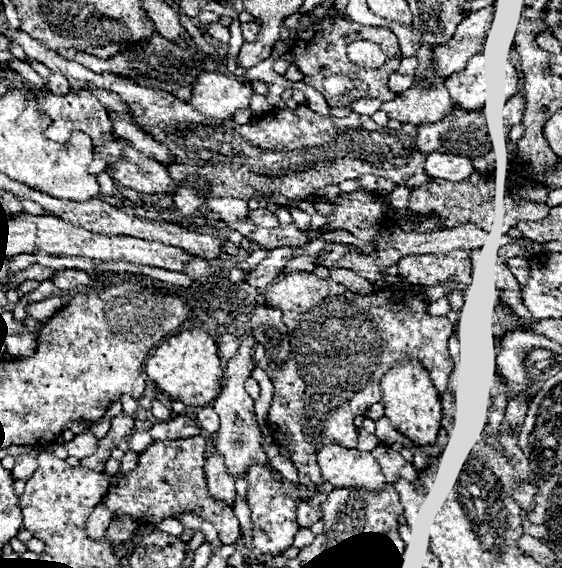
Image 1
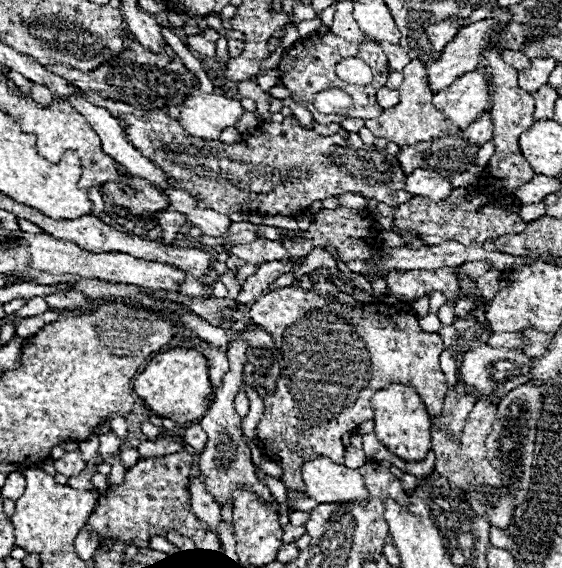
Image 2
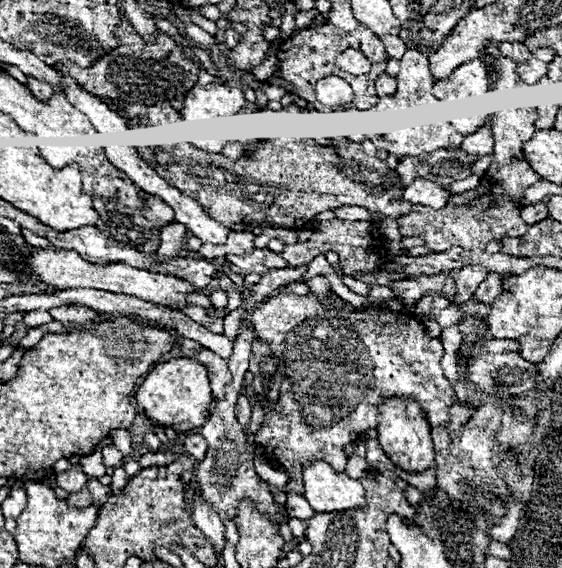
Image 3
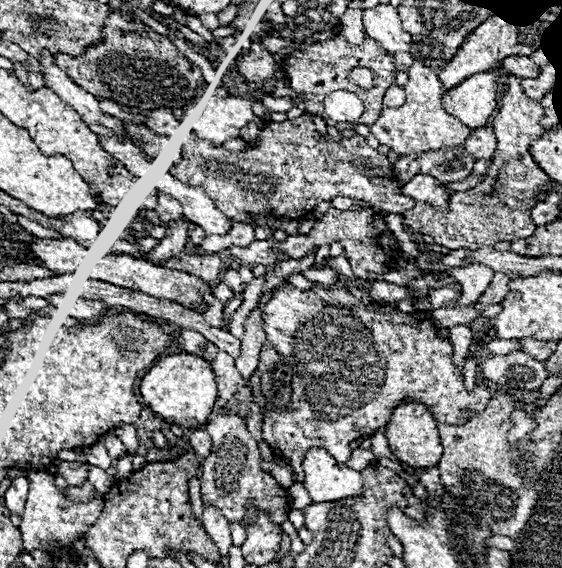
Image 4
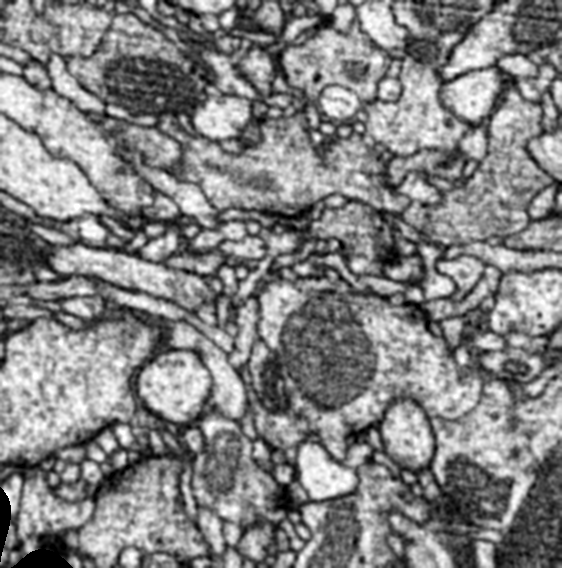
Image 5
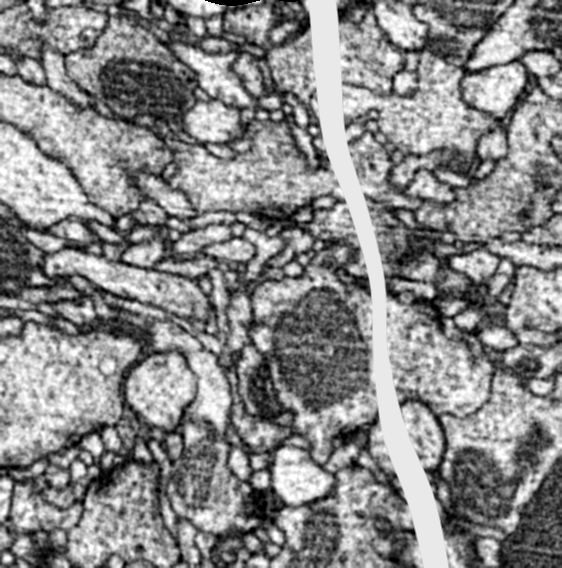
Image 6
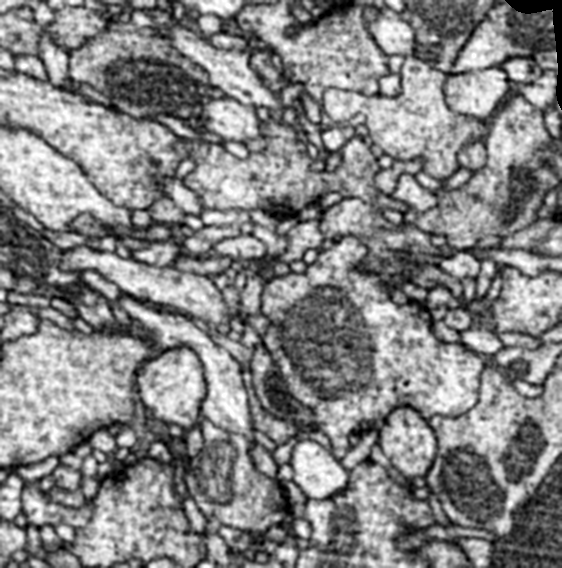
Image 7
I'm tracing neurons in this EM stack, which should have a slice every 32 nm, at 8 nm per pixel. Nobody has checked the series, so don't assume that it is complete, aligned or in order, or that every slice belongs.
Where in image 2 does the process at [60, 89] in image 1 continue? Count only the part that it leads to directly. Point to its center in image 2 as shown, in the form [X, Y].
[42, 97]

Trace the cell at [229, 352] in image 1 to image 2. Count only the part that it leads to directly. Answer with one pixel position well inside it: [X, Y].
[218, 366]

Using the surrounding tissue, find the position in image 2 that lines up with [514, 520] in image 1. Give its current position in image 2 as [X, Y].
[486, 535]

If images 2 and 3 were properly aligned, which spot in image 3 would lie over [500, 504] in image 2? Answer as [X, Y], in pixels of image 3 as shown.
[502, 516]

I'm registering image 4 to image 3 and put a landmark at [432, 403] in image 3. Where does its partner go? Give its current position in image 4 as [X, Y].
[440, 402]

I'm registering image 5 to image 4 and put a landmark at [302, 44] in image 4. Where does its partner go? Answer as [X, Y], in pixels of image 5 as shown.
[296, 40]

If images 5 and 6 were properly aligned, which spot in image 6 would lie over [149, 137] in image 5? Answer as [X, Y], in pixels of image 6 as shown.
[138, 140]

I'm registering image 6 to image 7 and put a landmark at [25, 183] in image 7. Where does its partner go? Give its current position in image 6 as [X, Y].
[13, 186]

